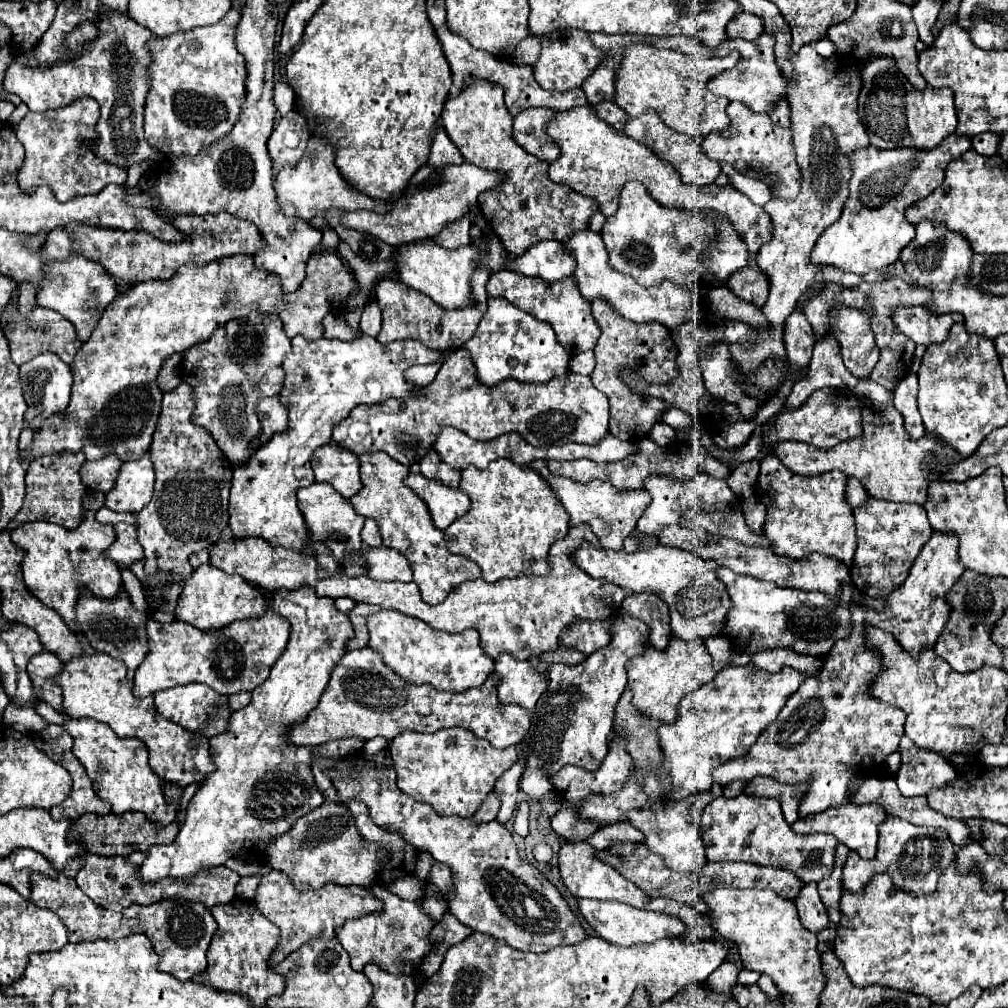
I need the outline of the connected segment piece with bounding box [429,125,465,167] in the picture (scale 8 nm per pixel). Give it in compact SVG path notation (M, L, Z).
M437 125L437 133L433 137L433 145L431 145L431 155L429 155L429 165L433 167L443 167L443 165L459 165L463 163L463 155L461 151L453 145L453 141L447 137L447 133L443 131L441 125Z

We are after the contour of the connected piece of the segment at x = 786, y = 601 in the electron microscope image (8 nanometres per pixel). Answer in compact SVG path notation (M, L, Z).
M719 567L719 579L725 583L731 609L725 617L723 633L731 637L745 653L785 647L797 653L819 655L827 653L835 641L849 637L851 633L851 615L849 601L853 595L851 585L843 585L841 603L823 593L803 593L799 589L785 589L773 585L771 581L759 581L749 575L737 575L727 567Z

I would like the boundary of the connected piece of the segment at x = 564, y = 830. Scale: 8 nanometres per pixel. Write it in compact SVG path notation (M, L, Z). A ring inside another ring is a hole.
M573 805L569 809L559 811L555 815L555 819L551 821L551 827L557 835L563 835L571 841L585 841L589 835L593 835L597 831L597 825L577 819L577 813L575 813Z

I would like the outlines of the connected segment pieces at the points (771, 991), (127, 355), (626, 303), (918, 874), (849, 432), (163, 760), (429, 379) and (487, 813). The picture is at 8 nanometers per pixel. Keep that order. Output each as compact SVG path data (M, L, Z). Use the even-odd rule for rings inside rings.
M761 975L757 985L767 995L767 997L769 997L769 1000L773 1000L778 997L779 992L775 987L772 979L768 975Z
M315 253L307 263L307 277L293 293L281 291L281 281L277 275L261 271L255 267L251 255L233 255L213 263L187 263L167 281L143 281L135 283L127 291L119 293L117 299L105 309L101 321L93 331L93 339L83 343L75 353L71 363L73 371L73 391L77 395L77 405L69 405L67 413L51 415L43 421L43 427L35 433L31 447L21 451L21 463L31 465L33 459L43 455L61 453L85 453L89 461L101 459L105 455L117 455L121 461L139 459L151 445L151 435L155 431L159 411L161 411L161 389L157 387L157 373L167 357L173 353L183 353L189 347L207 341L217 325L225 325L231 319L245 317L249 311L259 309L265 313L275 313L281 317L287 337L303 335L309 341L323 337L323 317L333 309L339 309L343 299L355 289L353 273L349 267L333 253Z
M591 229L577 231L563 243L565 251L569 251L575 261L575 281L581 291L581 295L587 301L603 299L609 303L621 317L633 321L633 323L661 323L667 325L669 331L675 331L679 325L689 321L693 317L693 293L673 281L663 281L657 287L643 287L633 277L627 277L625 273L619 273L607 263L607 249L603 245L603 239L599 233L593 233Z
M889 815L879 825L879 845L875 859L865 860L857 852L850 851L849 859L843 867L843 881L845 881L843 889L851 893L861 893L869 877L877 873L889 873L893 885L907 893L917 893L917 895L935 893L941 873L951 865L953 859L955 859L955 845L949 841L945 829L929 829Z
M831 387L819 389L799 409L777 415L777 419L773 421L773 429L765 433L765 441L769 441L769 445L765 445L765 455L773 453L773 445L777 445L777 441L801 441L819 449L831 449L841 441L859 437L863 433L861 407L863 407L863 401L857 399L855 395L845 395Z
M93 653L83 657L73 657L65 663L63 671L53 675L51 681L63 689L61 709L71 719L95 719L109 725L119 737L141 739L151 755L151 769L167 781L175 781L181 787L189 783L201 783L215 767L209 757L209 739L201 733L185 731L181 725L167 721L155 711L153 697L137 699L131 695L133 681L127 679L127 669L121 659L107 653Z
M441 355L441 359L437 359L437 363L429 363L429 365L413 365L405 371L405 379L411 381L413 385L429 385L433 383L435 375L439 373L441 365L445 361L445 355Z
M491 793L489 797L485 797L485 801L481 803L481 807L475 811L475 815L473 815L473 823L477 823L477 825L481 825L481 823L489 823L489 821L493 821L495 817L497 817L497 811L499 811L499 799L497 799L497 795L495 793Z

